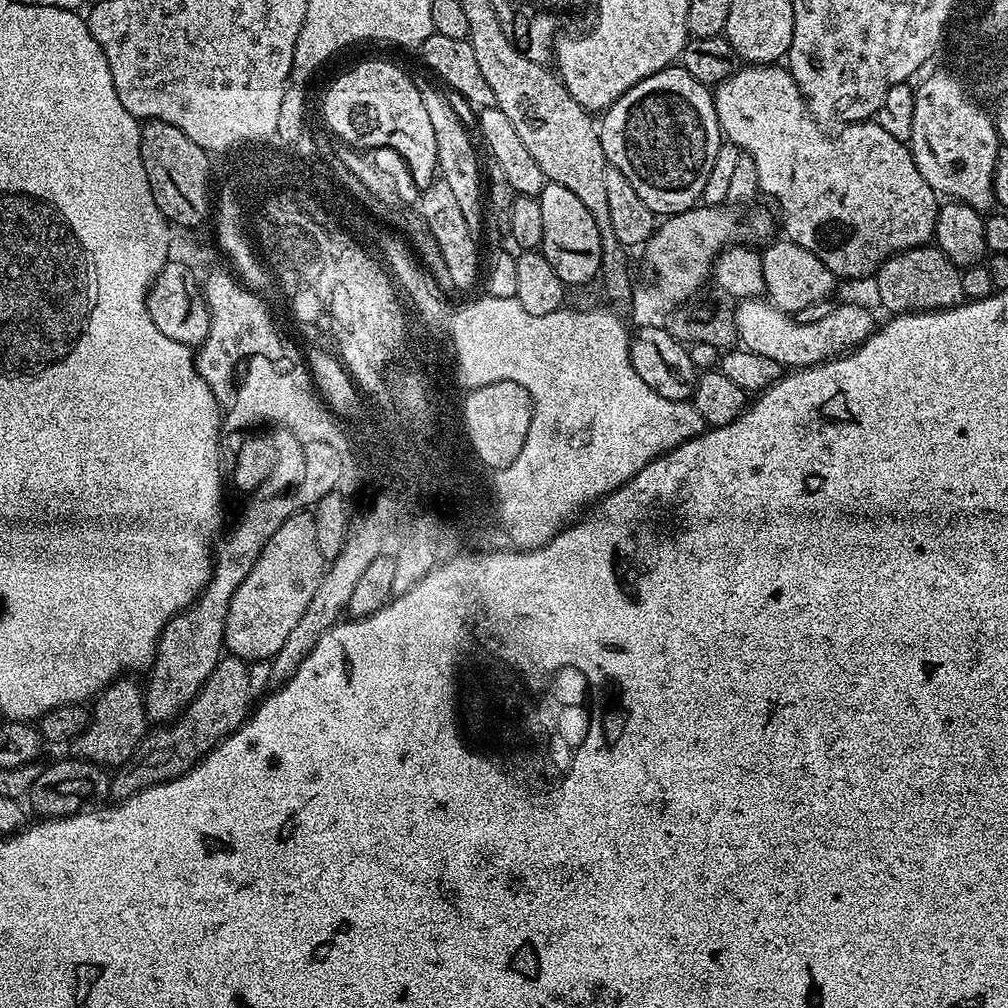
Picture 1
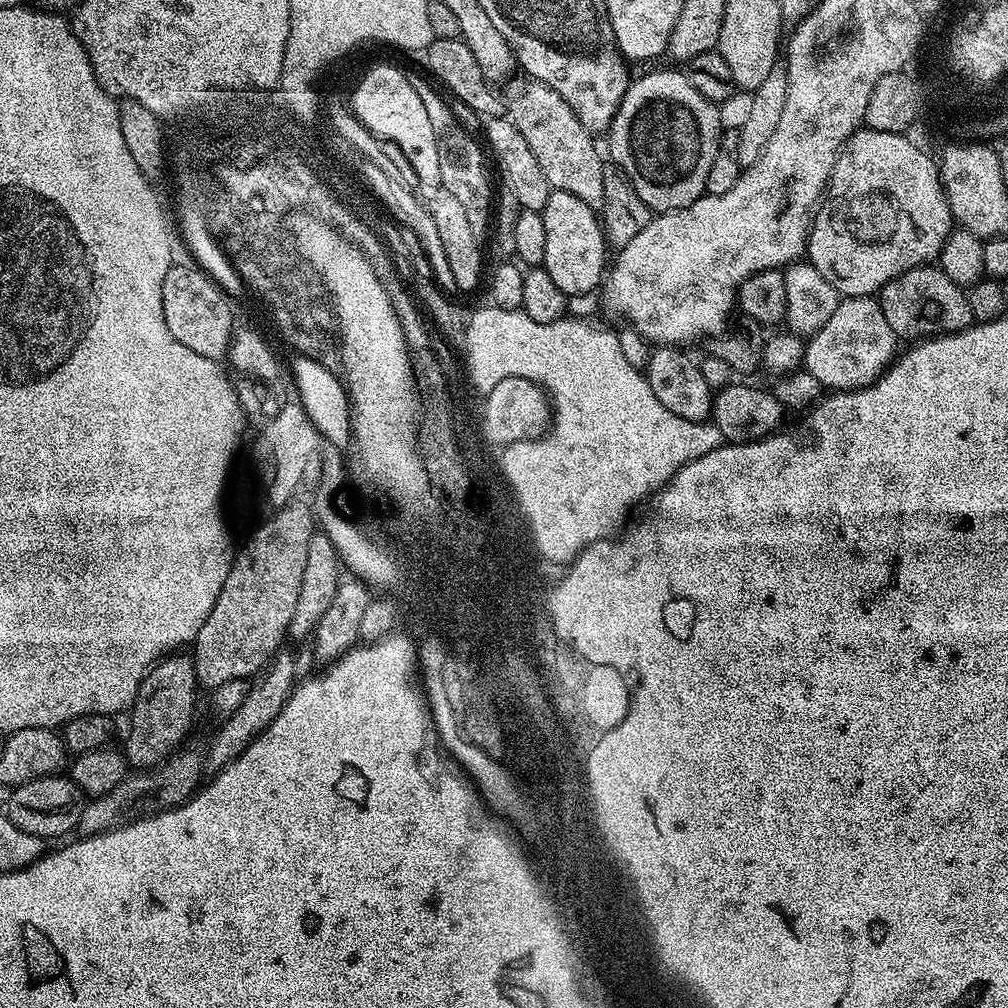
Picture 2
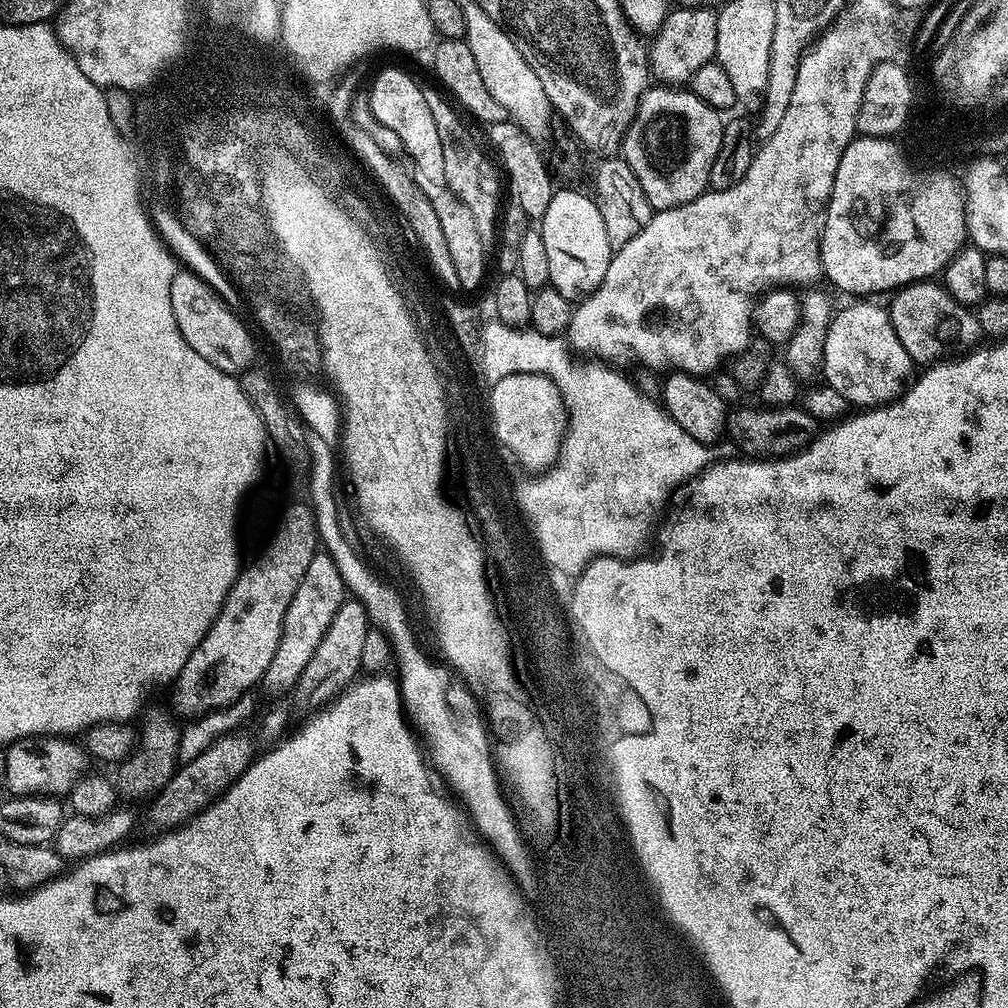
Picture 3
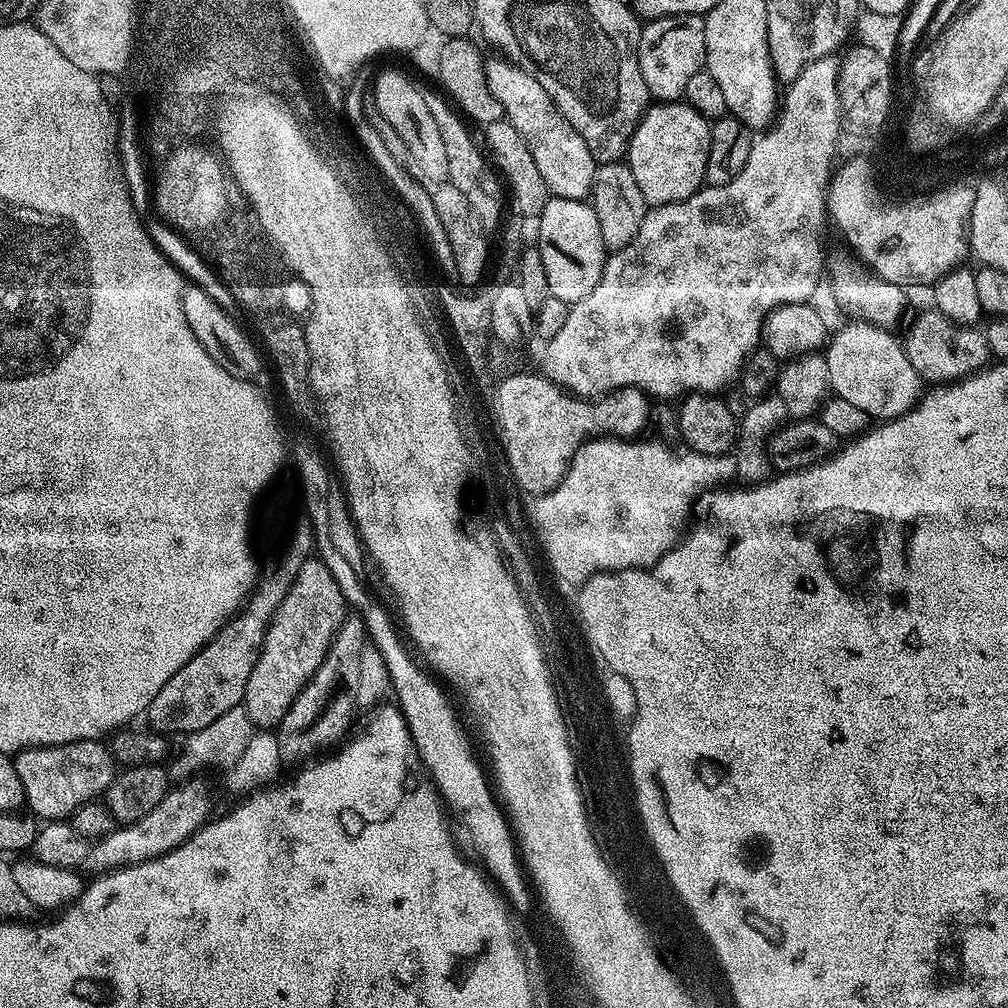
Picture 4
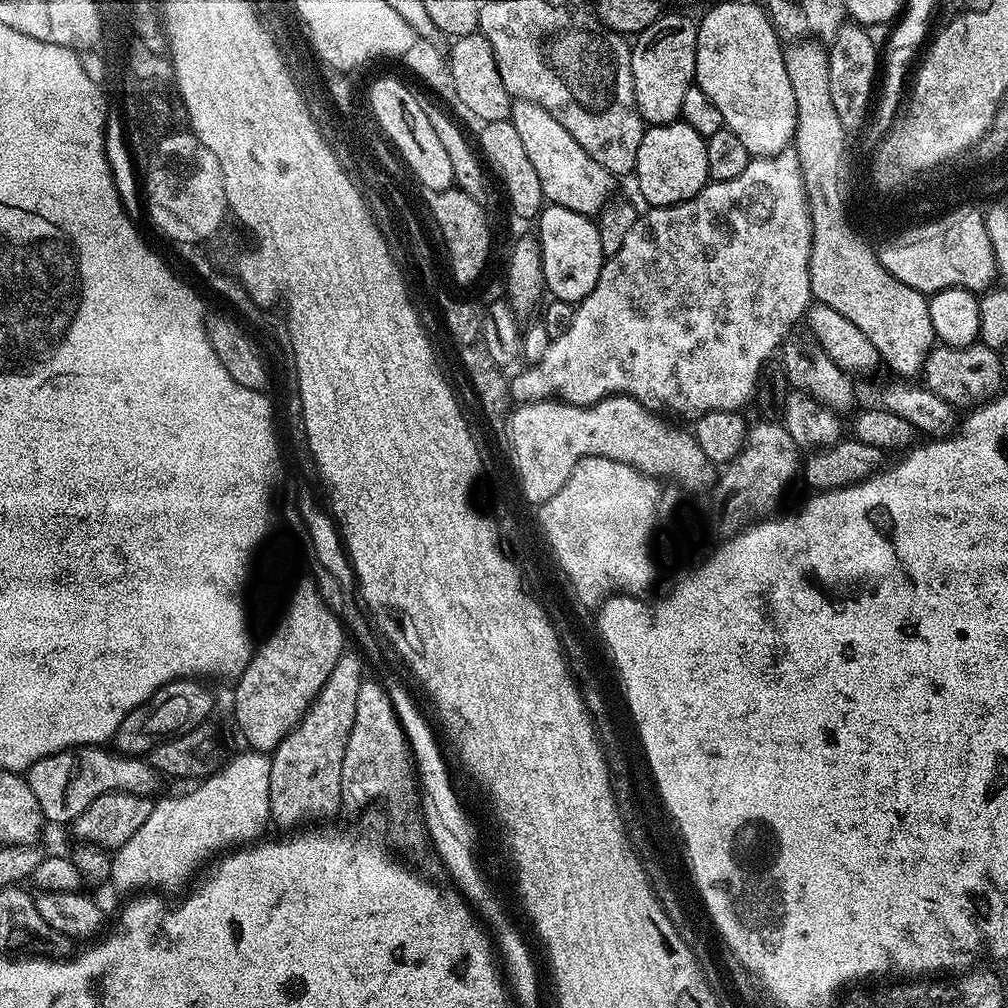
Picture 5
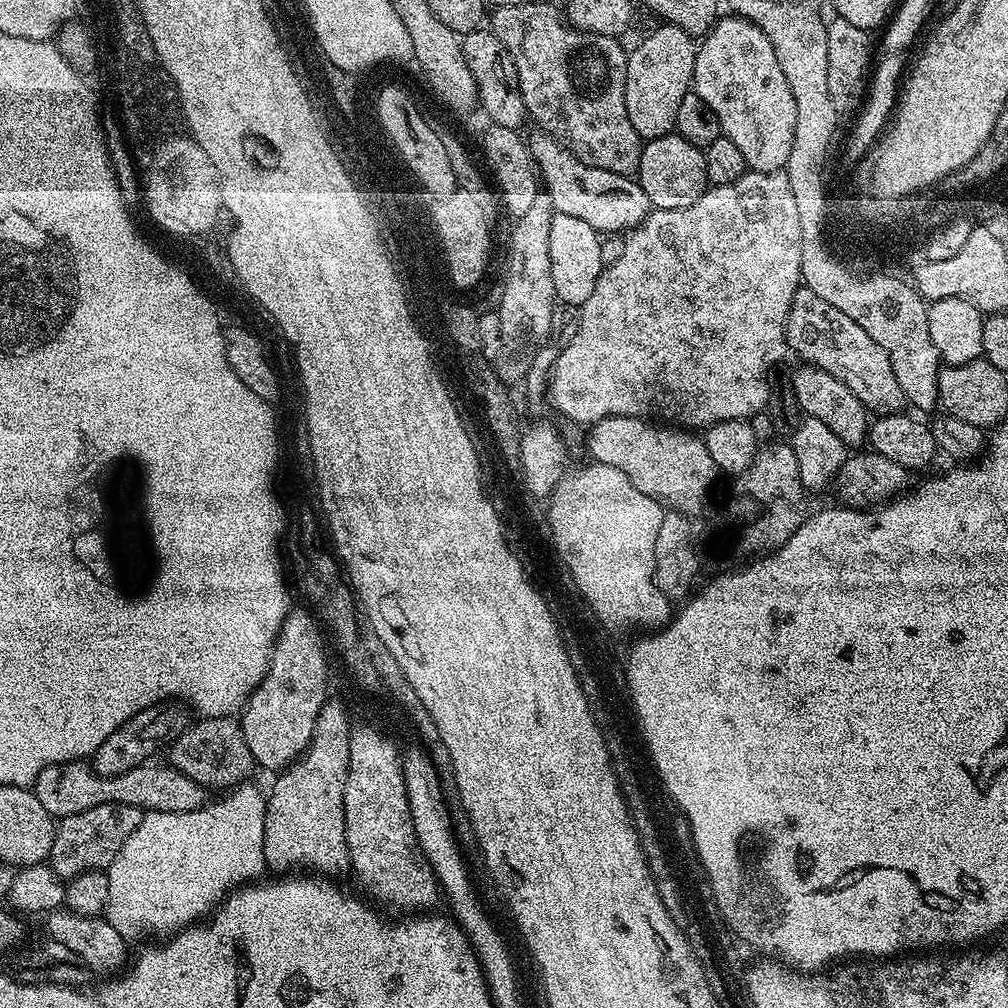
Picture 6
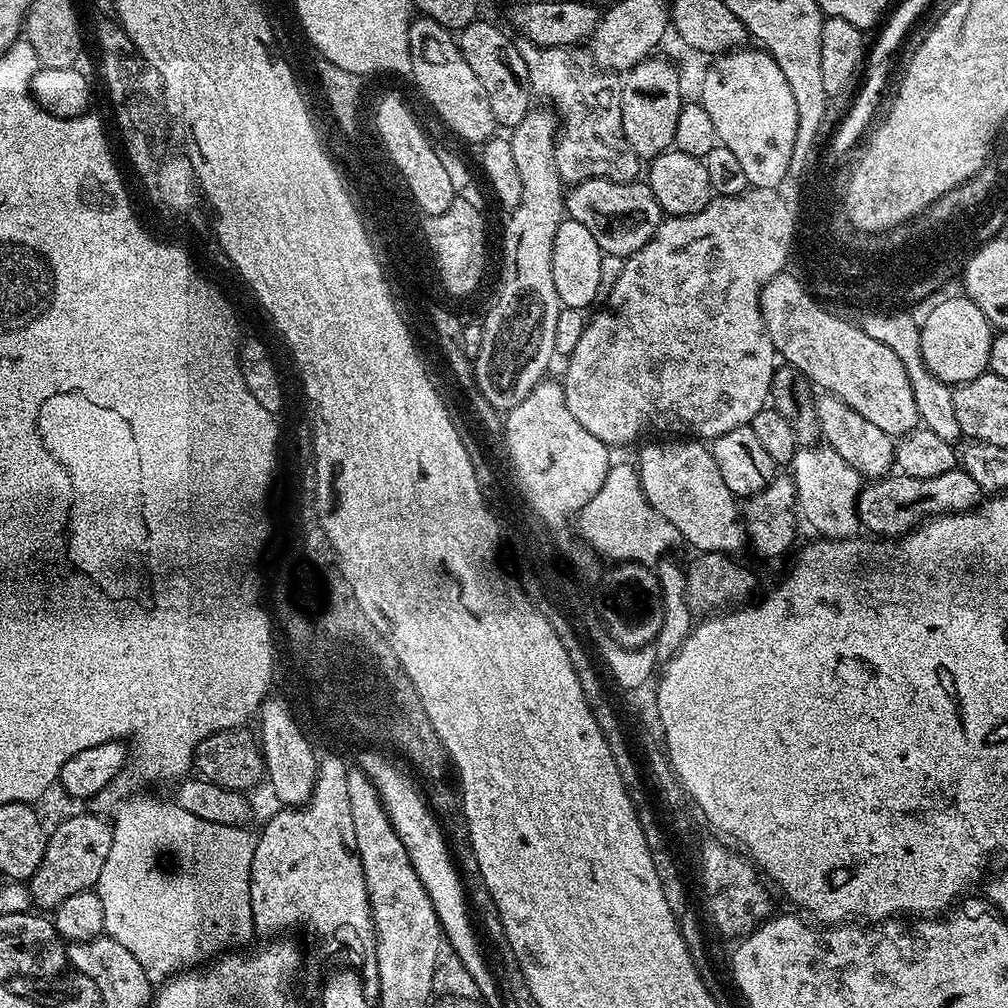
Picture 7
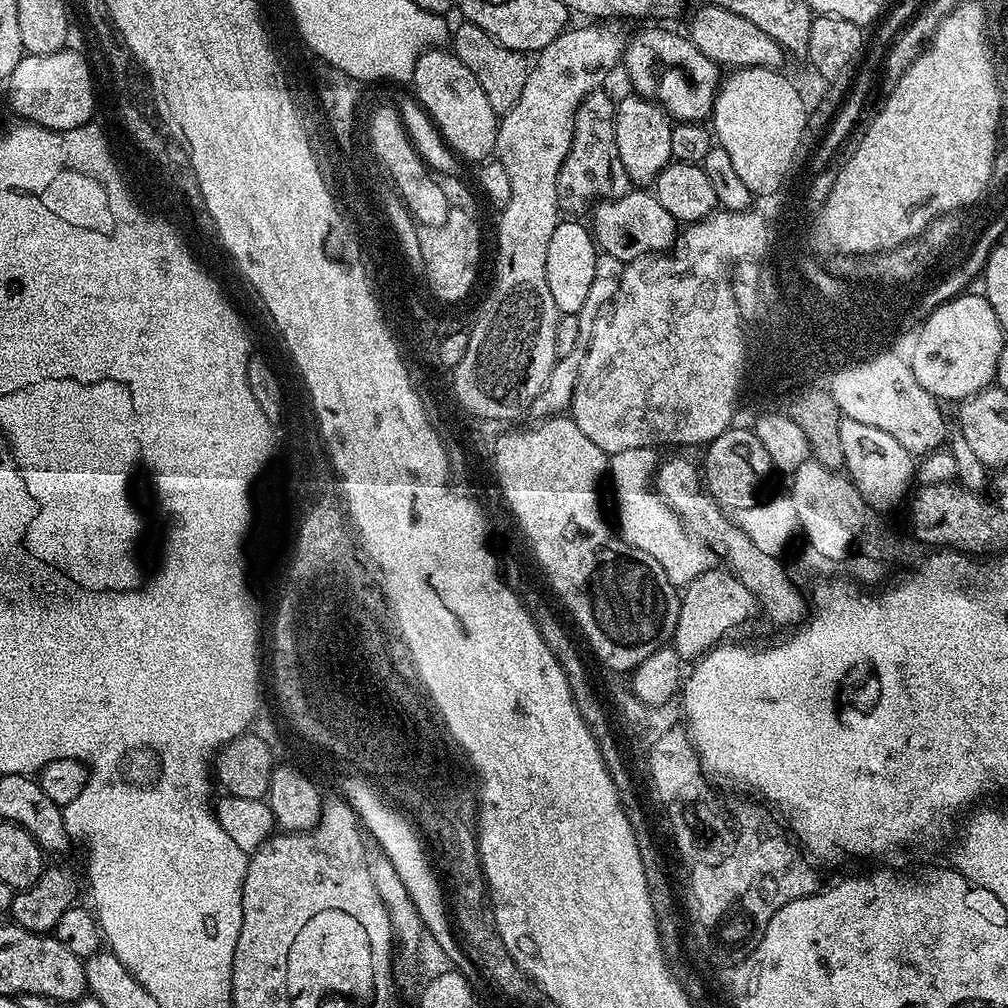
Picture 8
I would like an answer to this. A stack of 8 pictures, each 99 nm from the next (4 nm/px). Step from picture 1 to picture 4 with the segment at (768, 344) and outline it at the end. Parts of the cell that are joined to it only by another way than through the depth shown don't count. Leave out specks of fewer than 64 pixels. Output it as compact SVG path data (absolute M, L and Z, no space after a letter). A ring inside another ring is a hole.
M858 320L848 322L826 345L831 391L846 398L846 402L866 410L868 417L876 419L877 416L880 422L897 420L899 416L911 412L919 404L922 395L921 378L914 366L910 366L903 343L892 335L891 331L876 324Z

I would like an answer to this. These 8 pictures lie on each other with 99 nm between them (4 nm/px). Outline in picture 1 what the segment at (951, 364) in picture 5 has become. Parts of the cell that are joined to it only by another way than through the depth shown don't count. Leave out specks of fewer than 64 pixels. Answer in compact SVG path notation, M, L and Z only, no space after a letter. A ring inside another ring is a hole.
M925 246L898 252L889 260L883 260L874 273L874 281L880 304L888 314L937 312L939 308L952 308L965 299L960 274L961 269L946 258L943 250Z

